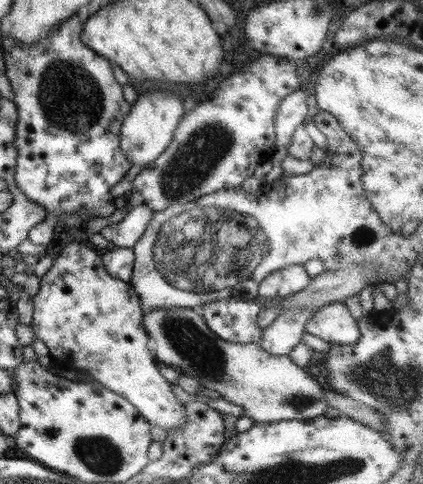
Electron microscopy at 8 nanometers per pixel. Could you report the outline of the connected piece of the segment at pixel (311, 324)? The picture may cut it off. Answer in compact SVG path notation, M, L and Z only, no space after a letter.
M345 303L324 305L306 323L305 332L315 338L338 345L353 345L360 338L360 329Z

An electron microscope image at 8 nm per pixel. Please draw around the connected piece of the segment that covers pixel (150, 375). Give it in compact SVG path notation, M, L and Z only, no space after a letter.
M72 242L56 256L52 266L41 278L39 291L33 296L32 330L37 338L48 346L54 363L61 367L68 364L78 371L86 372L108 390L123 396L152 426L180 429L186 423L186 406L178 400L172 385L160 373L154 357L151 340L143 325L144 312L140 297L130 282L124 282L108 274L103 257L90 247Z

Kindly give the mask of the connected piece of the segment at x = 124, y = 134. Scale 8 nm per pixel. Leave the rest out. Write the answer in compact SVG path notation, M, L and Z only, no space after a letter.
M168 90L150 91L149 94L138 97L120 128L121 150L130 164L137 164L140 170L152 165L172 143L174 131L184 116L183 100L176 99Z

